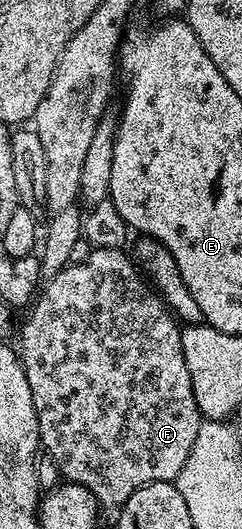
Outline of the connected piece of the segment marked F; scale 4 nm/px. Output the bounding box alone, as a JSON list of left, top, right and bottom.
[18,248,202,508]

